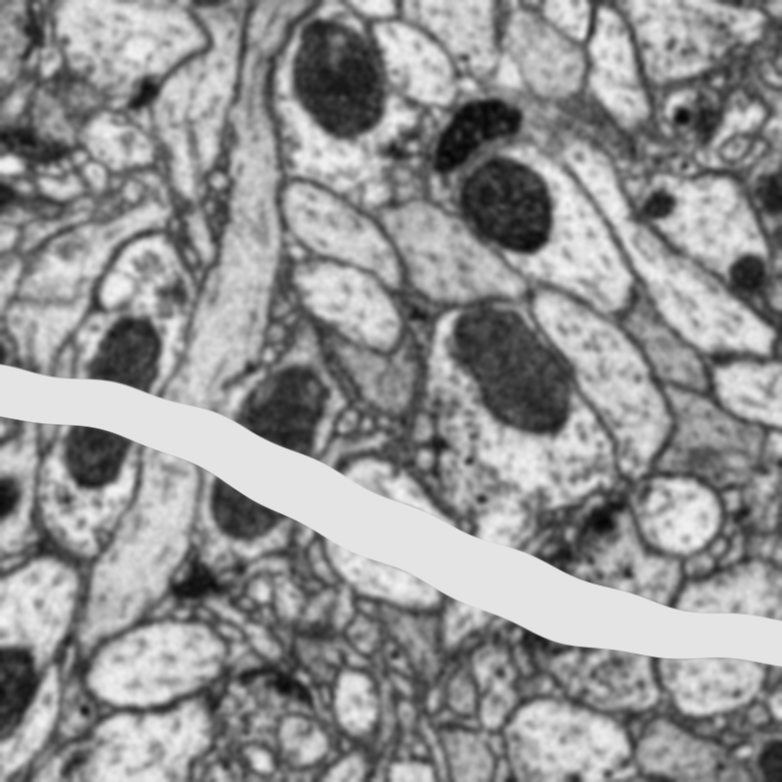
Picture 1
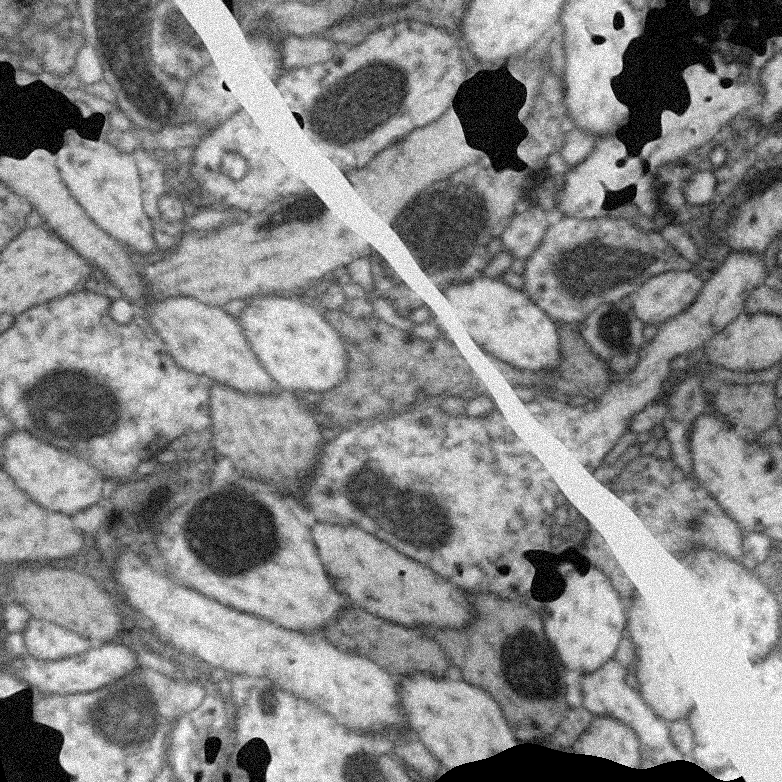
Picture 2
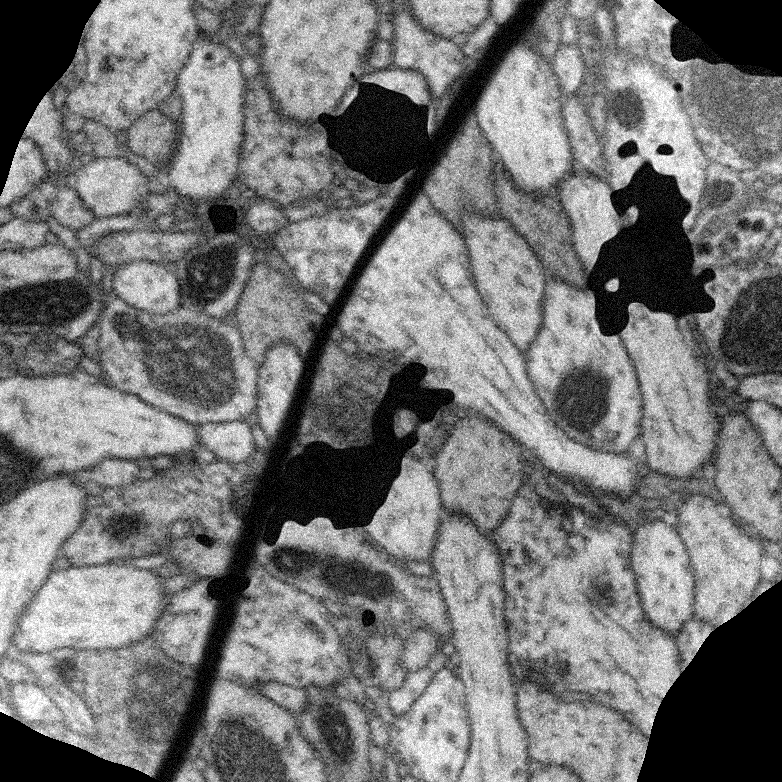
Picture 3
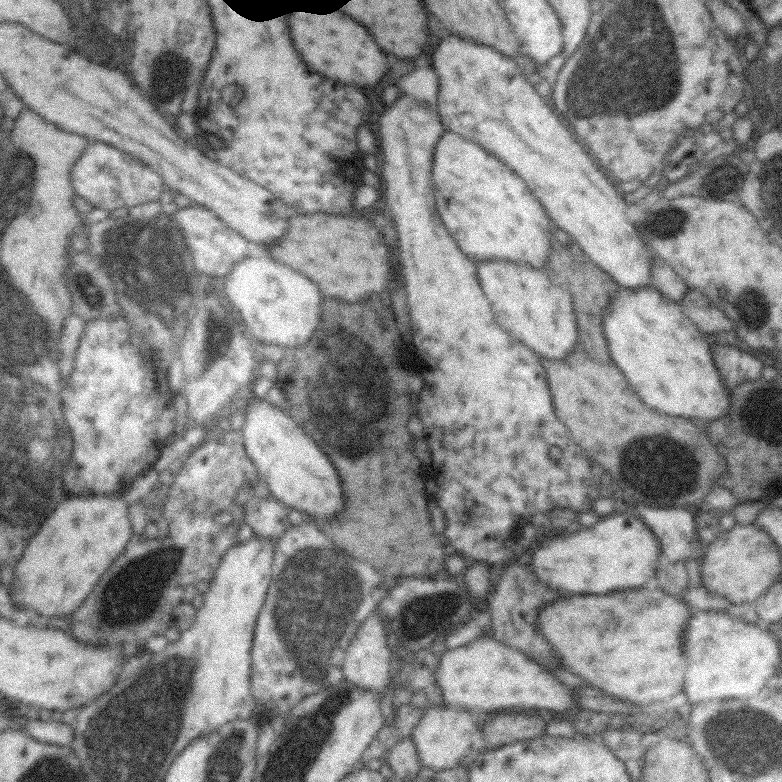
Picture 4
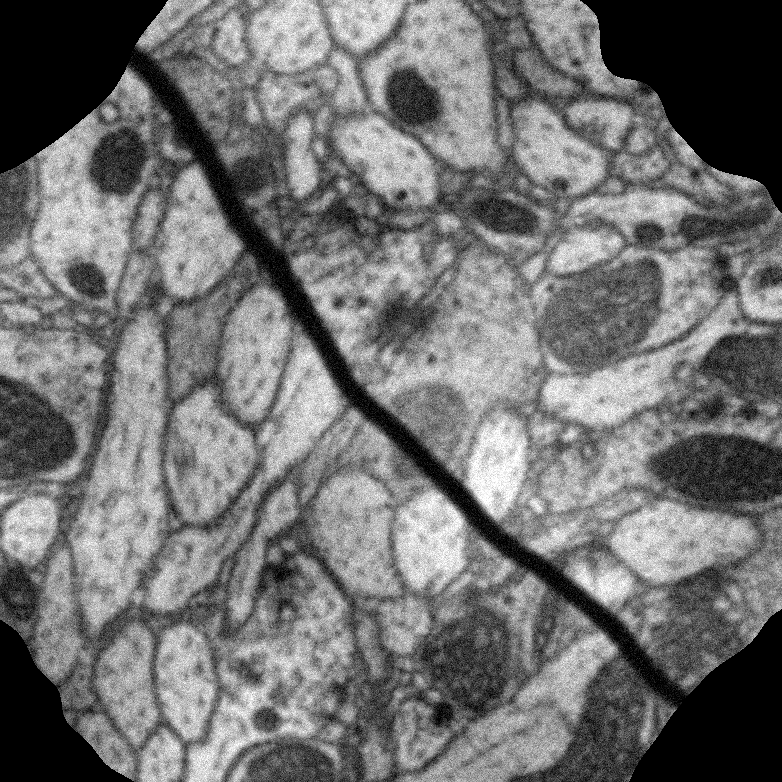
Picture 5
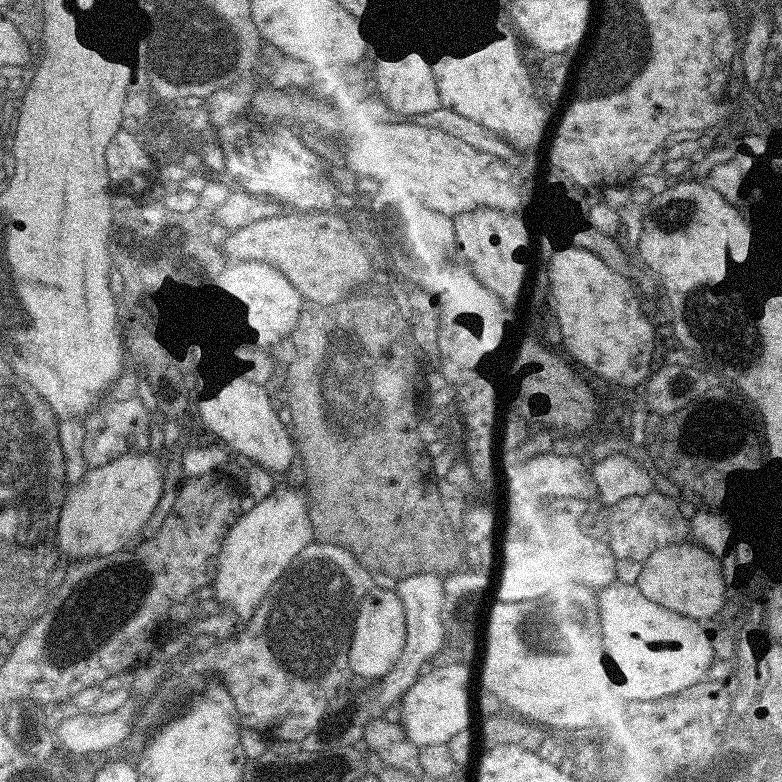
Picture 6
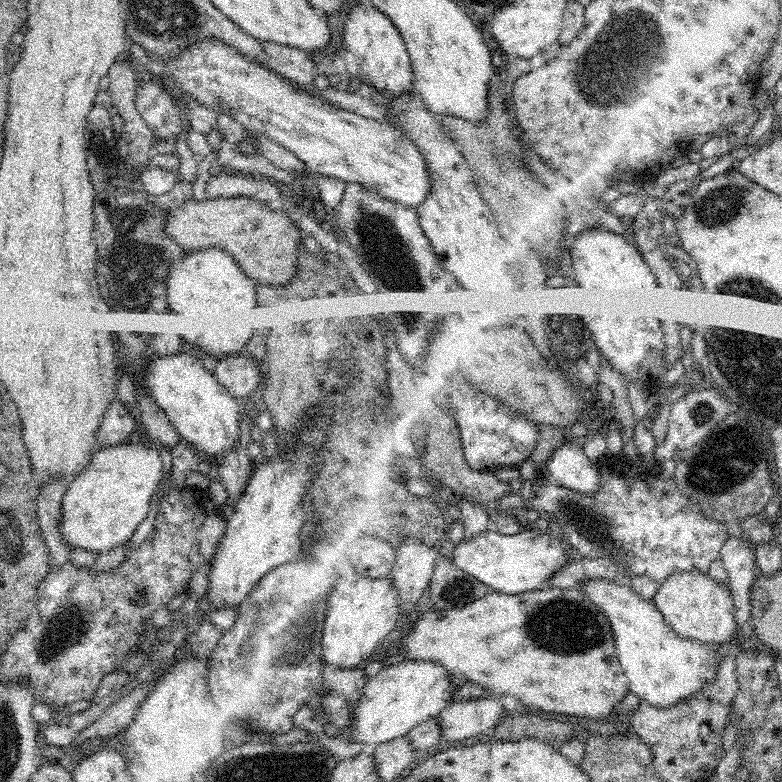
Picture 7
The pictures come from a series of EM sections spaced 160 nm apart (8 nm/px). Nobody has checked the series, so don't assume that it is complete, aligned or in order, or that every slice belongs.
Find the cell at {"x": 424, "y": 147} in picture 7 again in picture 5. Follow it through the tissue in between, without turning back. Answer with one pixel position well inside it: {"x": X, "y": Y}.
{"x": 254, "y": 345}

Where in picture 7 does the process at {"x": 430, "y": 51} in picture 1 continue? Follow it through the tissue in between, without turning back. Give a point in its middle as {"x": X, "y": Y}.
{"x": 264, "y": 3}

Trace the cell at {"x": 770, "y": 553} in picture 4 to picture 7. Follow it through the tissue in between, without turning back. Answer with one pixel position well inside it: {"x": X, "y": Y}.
{"x": 696, "y": 607}

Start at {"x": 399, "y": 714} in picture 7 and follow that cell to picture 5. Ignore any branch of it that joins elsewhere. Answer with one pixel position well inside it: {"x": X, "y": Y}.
{"x": 551, "y": 154}

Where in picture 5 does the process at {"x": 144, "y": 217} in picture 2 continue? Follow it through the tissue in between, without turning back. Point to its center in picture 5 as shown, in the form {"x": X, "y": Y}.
{"x": 419, "y": 732}

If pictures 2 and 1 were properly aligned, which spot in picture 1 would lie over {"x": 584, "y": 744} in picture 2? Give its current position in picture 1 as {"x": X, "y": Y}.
{"x": 777, "y": 496}

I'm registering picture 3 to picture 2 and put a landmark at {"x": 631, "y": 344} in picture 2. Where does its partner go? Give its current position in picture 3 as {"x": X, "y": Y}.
{"x": 199, "y": 271}

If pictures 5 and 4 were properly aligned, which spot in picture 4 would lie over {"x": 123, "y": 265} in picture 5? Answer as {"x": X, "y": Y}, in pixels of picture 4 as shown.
{"x": 664, "y": 255}

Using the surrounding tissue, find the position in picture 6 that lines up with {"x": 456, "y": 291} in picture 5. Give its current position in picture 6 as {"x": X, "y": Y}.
{"x": 439, "y": 529}

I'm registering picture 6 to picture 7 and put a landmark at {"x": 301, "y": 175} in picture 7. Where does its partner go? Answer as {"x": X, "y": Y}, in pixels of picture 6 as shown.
{"x": 331, "y": 190}

